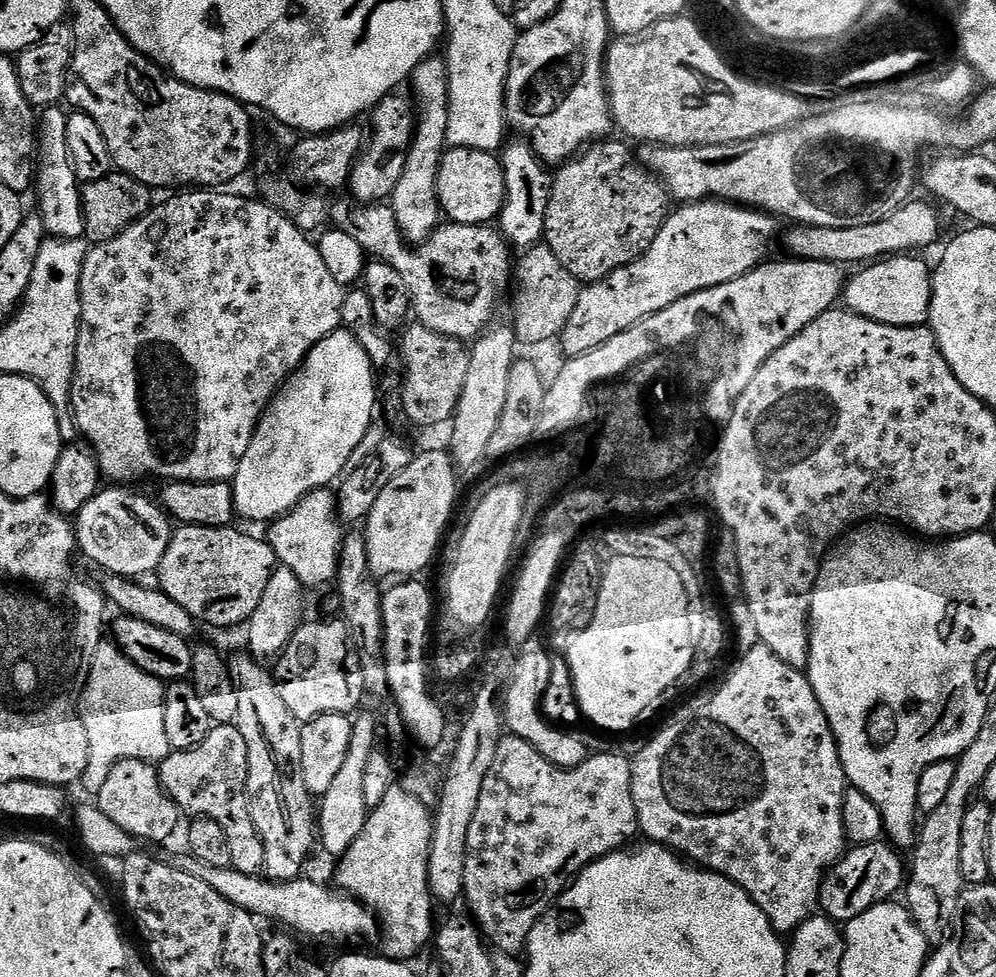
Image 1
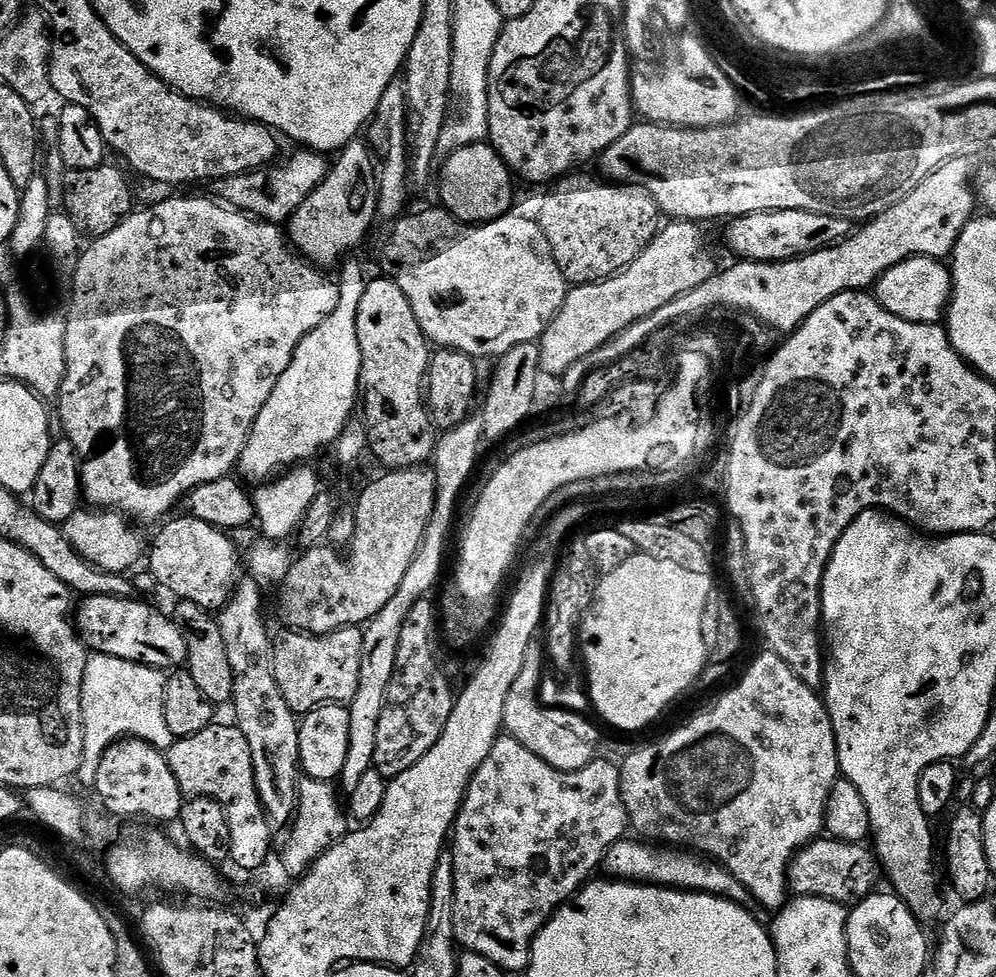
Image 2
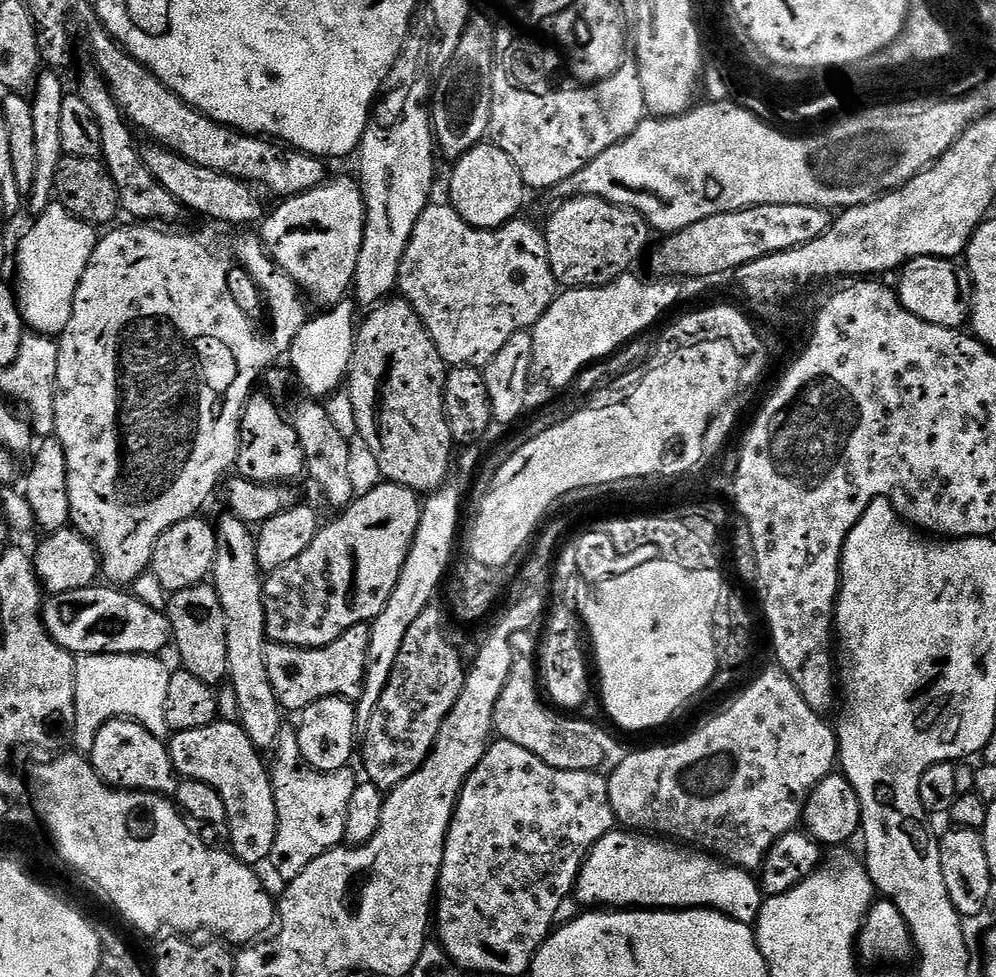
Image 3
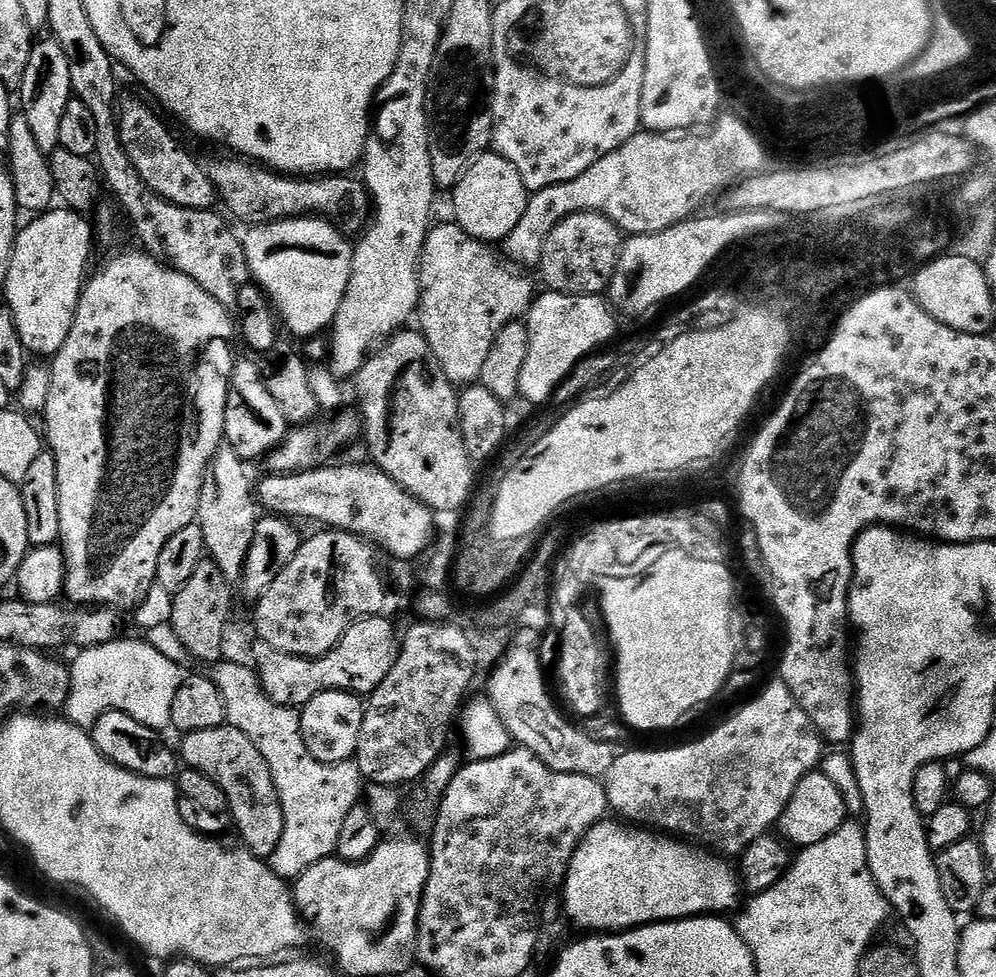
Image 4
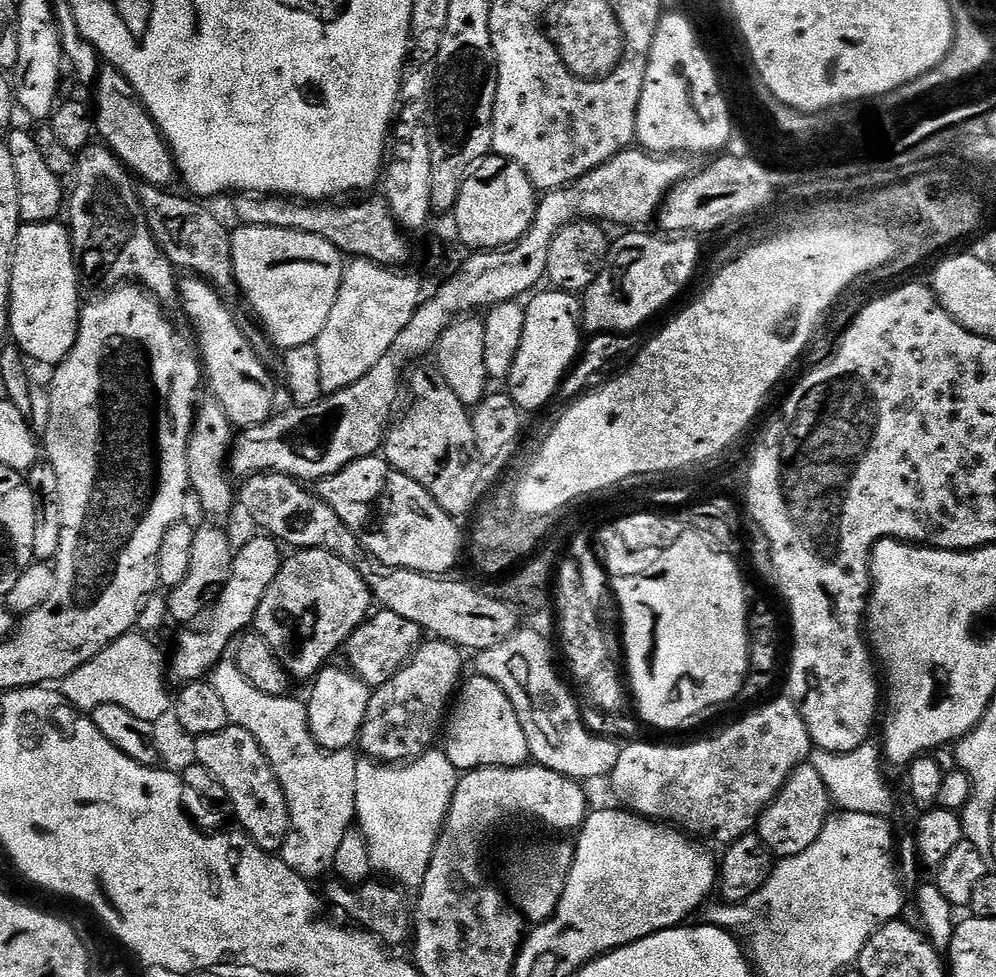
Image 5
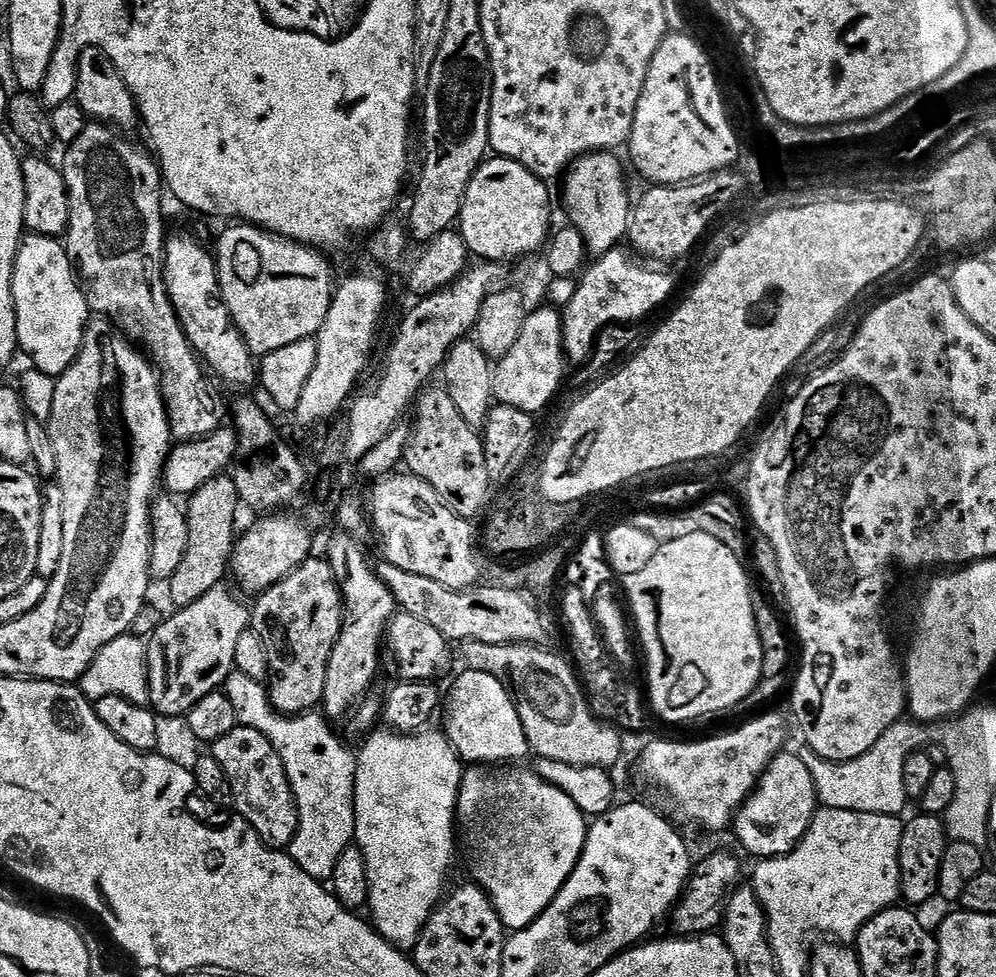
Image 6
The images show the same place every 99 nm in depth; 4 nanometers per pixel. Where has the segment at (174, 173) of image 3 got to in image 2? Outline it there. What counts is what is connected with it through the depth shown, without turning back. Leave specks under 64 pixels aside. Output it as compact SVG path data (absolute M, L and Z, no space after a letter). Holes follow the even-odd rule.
M296 150L293 156L288 156L281 162L273 162L266 168L256 168L246 174L228 176L225 180L215 181L215 195L229 208L235 208L257 220L265 220L268 224L287 225L292 215L322 186L328 176L330 160L323 152L311 150Z

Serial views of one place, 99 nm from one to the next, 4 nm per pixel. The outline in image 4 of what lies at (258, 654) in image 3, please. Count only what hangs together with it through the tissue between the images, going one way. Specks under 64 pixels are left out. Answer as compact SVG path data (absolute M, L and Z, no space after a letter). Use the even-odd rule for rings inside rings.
M227 442L221 443L198 498L196 523L202 530L207 555L229 582L239 581L243 577L246 554L256 533L258 501L254 495L254 479L248 473L248 468L249 465Z

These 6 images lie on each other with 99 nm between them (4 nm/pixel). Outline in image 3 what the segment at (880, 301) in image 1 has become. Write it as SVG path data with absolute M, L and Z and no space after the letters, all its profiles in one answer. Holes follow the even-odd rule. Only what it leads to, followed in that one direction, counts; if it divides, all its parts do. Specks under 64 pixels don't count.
M920 256L908 261L899 273L901 306L934 326L963 329L972 315L972 276L967 267L956 264L955 259L943 260L941 256Z

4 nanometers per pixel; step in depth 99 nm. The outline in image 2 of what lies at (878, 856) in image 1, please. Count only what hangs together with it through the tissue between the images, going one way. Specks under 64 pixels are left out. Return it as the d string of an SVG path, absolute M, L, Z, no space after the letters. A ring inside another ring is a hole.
M821 838L813 840L796 853L788 869L788 887L793 897L826 898L845 906L855 906L877 891L882 869L876 853L864 844L847 844L844 840Z

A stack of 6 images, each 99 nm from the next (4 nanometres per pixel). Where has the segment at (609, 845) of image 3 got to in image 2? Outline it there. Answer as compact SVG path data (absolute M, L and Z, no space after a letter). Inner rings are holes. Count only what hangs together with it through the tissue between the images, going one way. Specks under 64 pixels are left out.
M625 838L605 854L602 868L609 872L605 872L609 877L625 882L659 884L666 888L678 888L682 892L709 892L712 896L725 896L735 904L747 905L750 900L746 886L742 886L742 882L738 882L738 878L734 878L734 874L730 874L723 864L675 846L657 846L652 842Z

